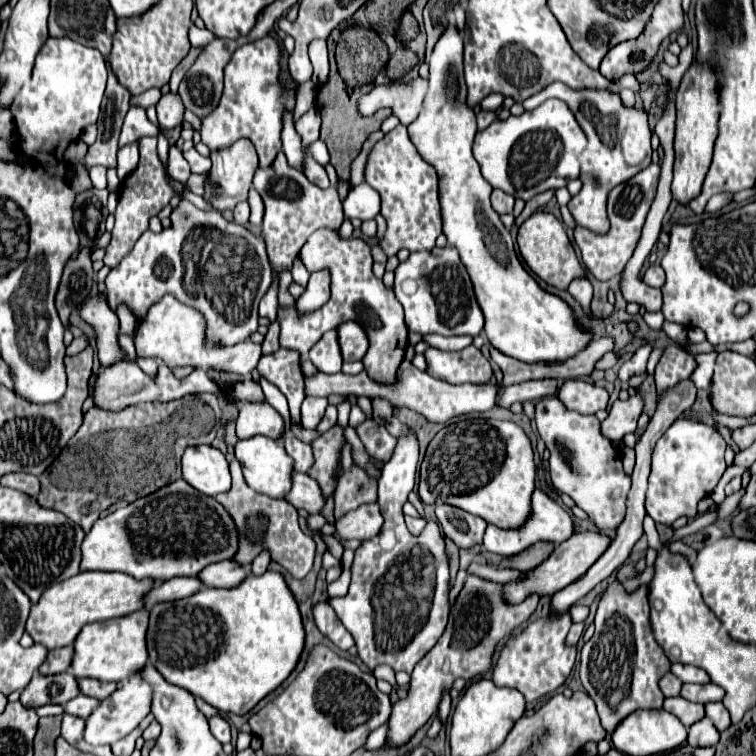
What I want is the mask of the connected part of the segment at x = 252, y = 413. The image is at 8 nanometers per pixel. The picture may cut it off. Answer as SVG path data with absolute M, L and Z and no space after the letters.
M267 402L247 404L239 408L237 418L237 436L239 438L251 438L251 436L269 436L273 440L283 438L285 434L285 420L283 416L269 406Z

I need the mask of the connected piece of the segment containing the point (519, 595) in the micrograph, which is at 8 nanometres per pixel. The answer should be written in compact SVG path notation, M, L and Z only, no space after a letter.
M585 530L585 532L573 534L569 540L565 540L563 544L559 544L555 548L555 554L551 554L551 558L547 558L547 562L543 562L543 566L539 566L539 570L533 570L531 574L527 574L525 580L517 580L517 582L505 584L505 594L507 594L509 602L517 604L531 592L537 592L541 596L555 594L557 590L565 588L567 584L571 584L579 576L583 576L589 570L589 566L593 566L597 562L597 558L607 550L609 544L611 544L611 538L601 534L601 532L587 532Z

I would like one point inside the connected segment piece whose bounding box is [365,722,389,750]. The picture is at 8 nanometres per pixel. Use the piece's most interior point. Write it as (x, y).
(377, 738)

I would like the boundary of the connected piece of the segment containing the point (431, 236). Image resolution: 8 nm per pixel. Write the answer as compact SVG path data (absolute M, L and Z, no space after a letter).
M399 124L373 146L365 168L365 180L381 196L381 214L387 218L387 234L381 240L381 248L385 248L387 256L395 256L401 248L407 248L409 252L431 250L443 230L439 174L415 150L405 126Z

